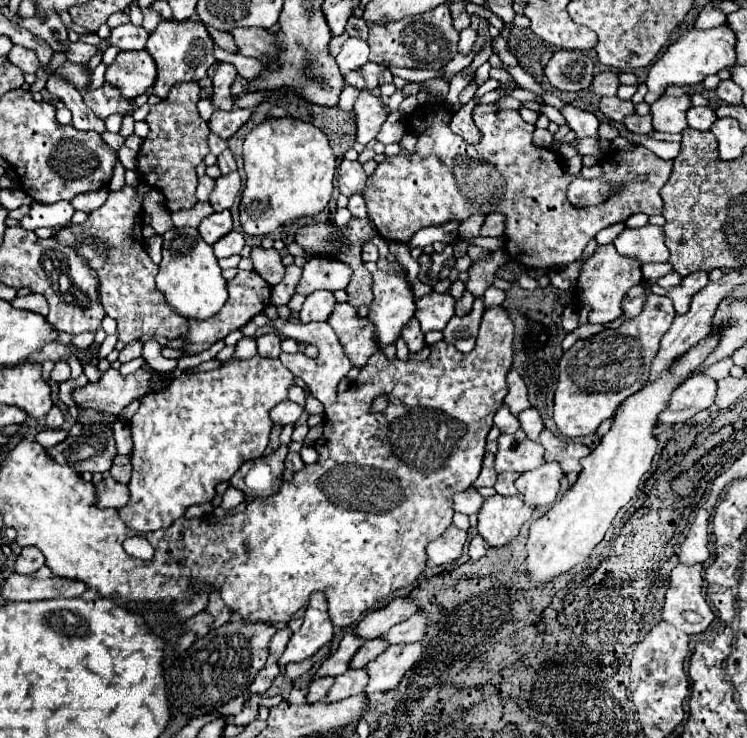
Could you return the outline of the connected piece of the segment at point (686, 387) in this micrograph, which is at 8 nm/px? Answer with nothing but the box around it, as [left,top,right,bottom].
[659,374,717,424]

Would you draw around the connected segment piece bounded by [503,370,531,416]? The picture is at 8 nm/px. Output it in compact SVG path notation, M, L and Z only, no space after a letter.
M509 370L507 384L509 384L509 392L507 392L503 402L509 406L511 414L517 416L521 410L527 410L531 406L529 400L527 400L527 386L525 386L525 382L521 380L521 376L515 370Z

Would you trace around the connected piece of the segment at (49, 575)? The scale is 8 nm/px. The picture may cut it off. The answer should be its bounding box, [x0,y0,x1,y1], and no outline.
[3,566,87,600]

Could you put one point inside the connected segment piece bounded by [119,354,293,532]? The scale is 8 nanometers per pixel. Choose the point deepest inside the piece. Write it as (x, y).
(196, 433)

